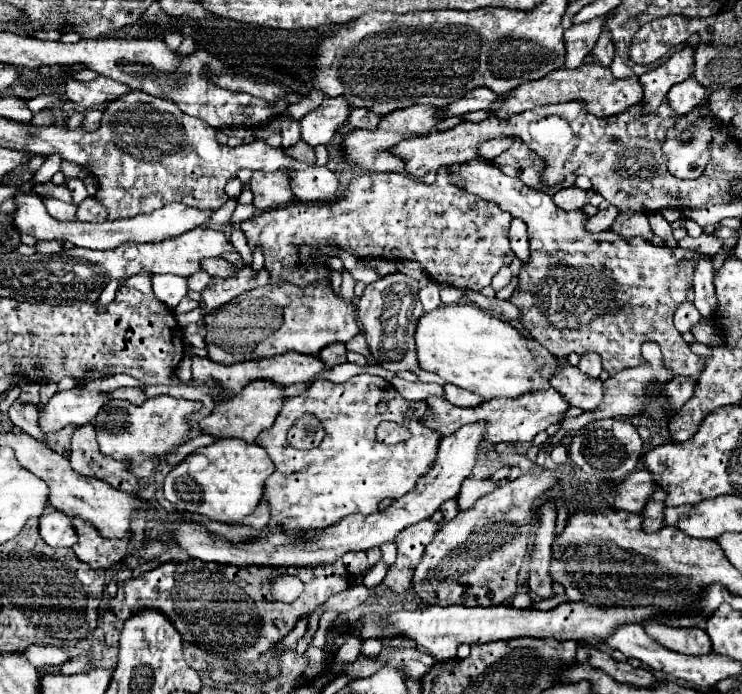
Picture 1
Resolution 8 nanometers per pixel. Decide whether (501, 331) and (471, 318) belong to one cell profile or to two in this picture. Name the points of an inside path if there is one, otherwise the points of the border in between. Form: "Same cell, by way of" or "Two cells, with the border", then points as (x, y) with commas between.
Same cell, by way of (486, 326)

